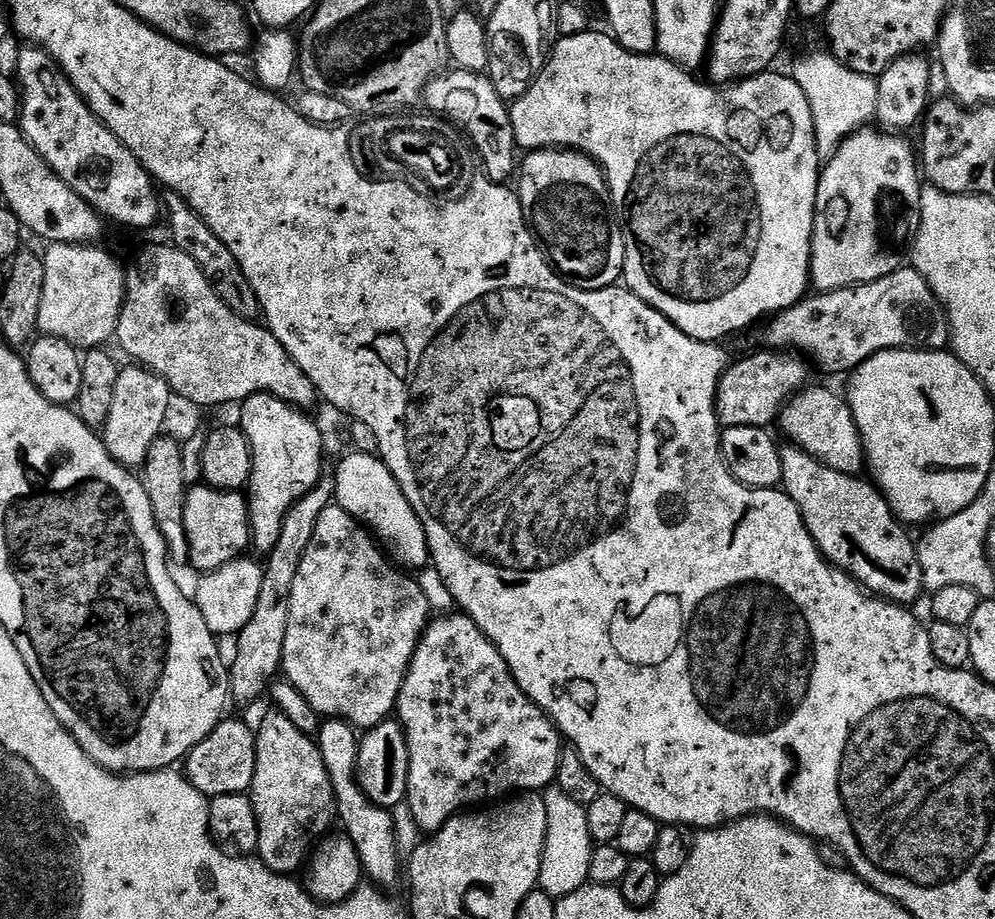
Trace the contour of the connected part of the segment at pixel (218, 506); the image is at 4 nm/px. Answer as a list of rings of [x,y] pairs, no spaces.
[[[203,482],[189,487],[187,494],[182,535],[188,539],[188,560],[197,568],[197,573],[213,572],[226,566],[226,562],[241,559],[247,553],[244,551],[249,551],[252,535],[252,526],[248,522],[247,499],[240,492],[223,492],[217,488],[209,488]]]

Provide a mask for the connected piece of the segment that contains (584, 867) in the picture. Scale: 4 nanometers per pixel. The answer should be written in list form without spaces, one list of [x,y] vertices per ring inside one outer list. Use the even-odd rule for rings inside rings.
[[[555,786],[549,787],[543,797],[546,802],[546,842],[538,888],[554,898],[569,896],[588,883],[590,854],[594,845],[590,828],[586,826],[586,807],[566,798],[566,794],[562,794],[562,790]]]

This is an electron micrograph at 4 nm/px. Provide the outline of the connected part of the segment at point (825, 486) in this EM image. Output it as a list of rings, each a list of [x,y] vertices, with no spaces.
[[[795,446],[780,449],[782,458],[782,488],[798,506],[804,519],[806,530],[820,548],[820,555],[833,568],[847,572],[861,588],[877,597],[901,606],[912,606],[924,588],[924,572],[920,569],[920,560],[916,557],[916,548],[907,536],[905,525],[897,520],[892,508],[884,499],[884,493],[860,476],[847,476],[838,470],[830,470]]]

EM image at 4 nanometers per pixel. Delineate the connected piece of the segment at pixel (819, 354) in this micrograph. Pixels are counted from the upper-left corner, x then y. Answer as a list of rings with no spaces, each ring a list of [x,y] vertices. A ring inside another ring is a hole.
[[[901,266],[896,272],[874,282],[855,284],[853,288],[809,295],[793,308],[775,313],[767,324],[765,349],[785,354],[801,352],[822,371],[845,374],[879,352],[892,348],[943,351],[951,339],[944,308],[920,272],[912,266]]]

